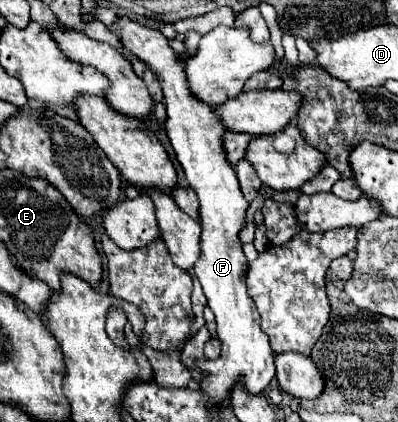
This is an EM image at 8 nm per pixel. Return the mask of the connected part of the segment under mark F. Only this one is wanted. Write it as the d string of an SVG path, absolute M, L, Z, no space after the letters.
M117 16L109 30L119 36L123 48L131 56L137 56L141 62L145 62L157 76L167 104L167 136L191 188L195 188L199 196L203 256L199 258L199 264L195 264L195 276L199 278L207 296L207 304L215 314L217 336L221 340L221 356L217 360L201 360L197 364L201 370L209 372L209 376L201 382L201 390L207 394L209 404L229 402L229 388L233 388L237 380L243 380L249 392L259 394L275 378L275 352L271 350L267 334L261 330L261 316L245 284L247 258L243 254L239 232L247 224L249 204L239 188L237 172L229 164L227 152L223 148L223 134L227 128L223 128L219 120L217 106L199 100L189 90L185 60L171 48L167 36L127 16Z

